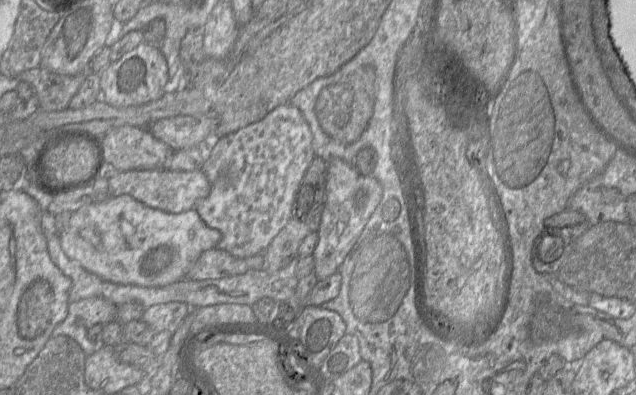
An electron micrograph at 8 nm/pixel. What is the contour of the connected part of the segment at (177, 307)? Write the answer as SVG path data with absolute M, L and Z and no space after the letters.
M184 302L156 304L144 309L142 320L155 331L174 333L184 318L190 313L190 306Z

